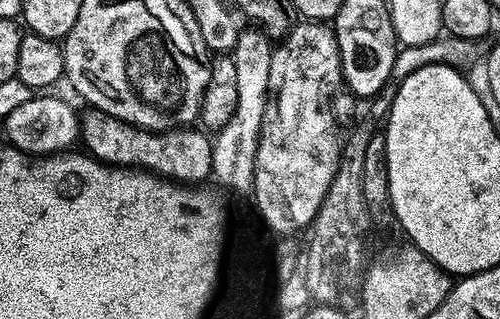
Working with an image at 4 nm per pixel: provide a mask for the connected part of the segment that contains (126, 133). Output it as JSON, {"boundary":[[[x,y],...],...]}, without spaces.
{"boundary":[[[97,110],[91,111],[89,114],[91,116],[88,118],[85,117],[84,127],[82,130],[84,135],[84,142],[86,138],[86,142],[90,146],[90,148],[88,148],[89,155],[93,156],[96,160],[101,160],[103,164],[107,166],[117,166],[125,170],[145,170],[147,173],[159,176],[161,178],[165,178],[170,182],[181,182],[183,185],[186,186],[194,186],[190,184],[196,183],[197,180],[204,179],[206,175],[208,177],[211,175],[212,169],[214,167],[214,145],[212,143],[211,137],[207,135],[205,131],[197,130],[198,132],[190,132],[194,130],[171,130],[163,133],[150,132],[146,128],[137,128],[136,126],[132,126],[131,124],[126,124],[125,122],[123,122],[123,120],[117,120],[116,118],[112,118],[111,116],[105,116],[103,112]]]}

